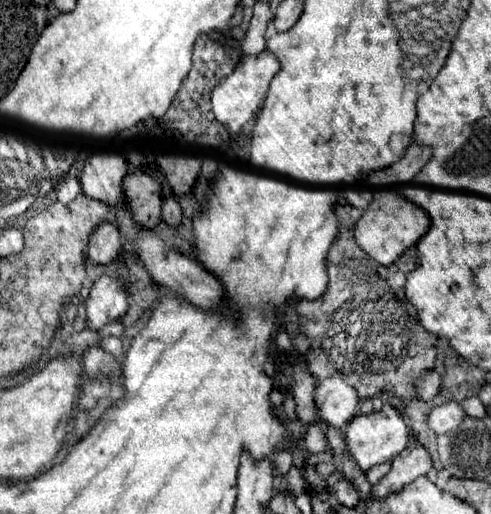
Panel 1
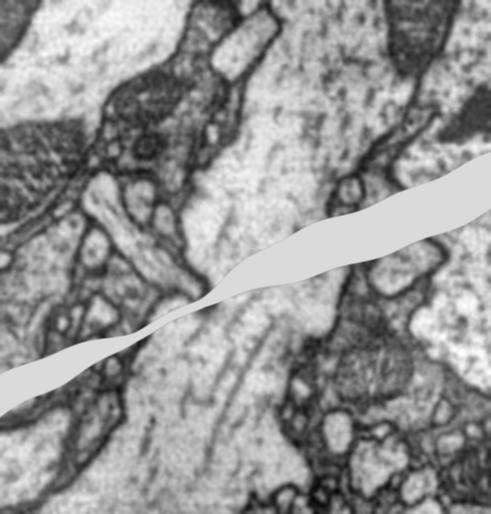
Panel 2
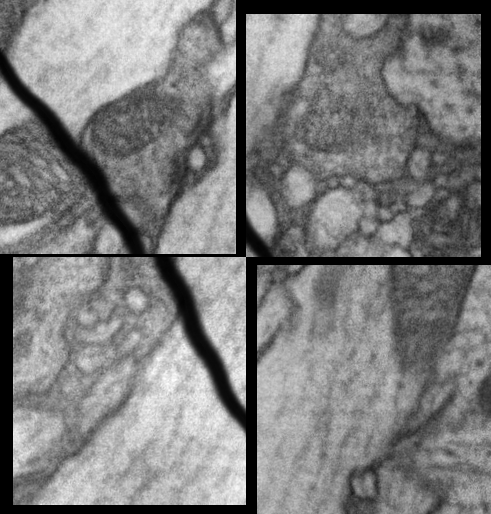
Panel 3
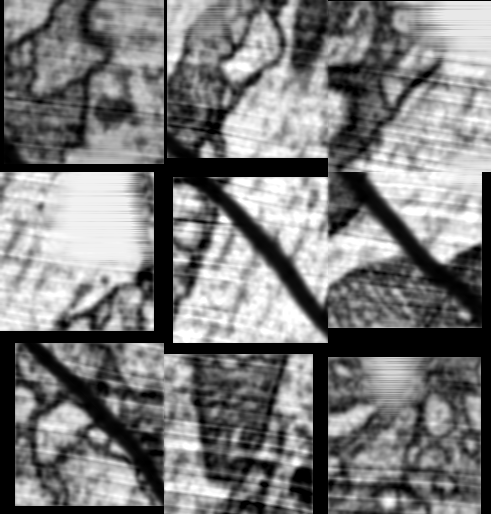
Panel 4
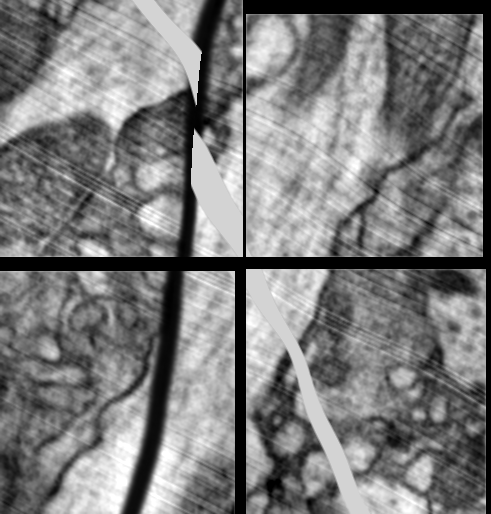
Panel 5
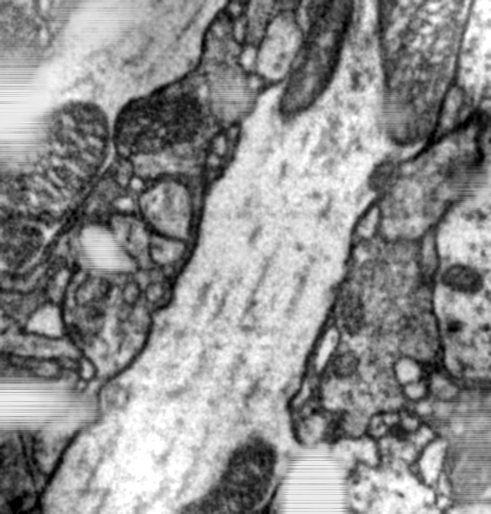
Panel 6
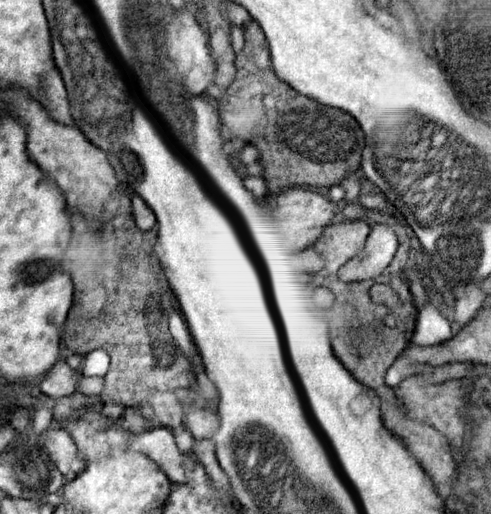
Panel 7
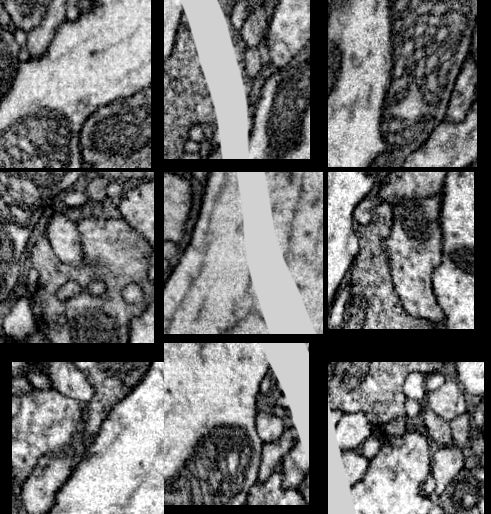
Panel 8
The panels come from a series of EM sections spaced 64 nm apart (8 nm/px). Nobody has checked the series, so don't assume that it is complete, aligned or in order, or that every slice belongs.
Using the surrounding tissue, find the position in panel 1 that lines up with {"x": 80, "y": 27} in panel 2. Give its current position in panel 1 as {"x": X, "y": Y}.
{"x": 83, "y": 67}

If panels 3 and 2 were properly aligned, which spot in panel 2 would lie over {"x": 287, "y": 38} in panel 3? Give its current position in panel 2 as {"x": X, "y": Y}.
{"x": 321, "y": 293}

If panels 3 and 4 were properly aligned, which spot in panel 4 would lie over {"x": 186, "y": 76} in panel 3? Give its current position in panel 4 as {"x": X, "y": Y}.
{"x": 194, "y": 74}

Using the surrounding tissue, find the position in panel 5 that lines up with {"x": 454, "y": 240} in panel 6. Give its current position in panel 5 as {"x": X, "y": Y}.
{"x": 438, "y": 248}

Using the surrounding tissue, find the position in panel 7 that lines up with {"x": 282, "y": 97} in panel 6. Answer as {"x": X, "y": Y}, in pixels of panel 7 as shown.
{"x": 189, "y": 108}

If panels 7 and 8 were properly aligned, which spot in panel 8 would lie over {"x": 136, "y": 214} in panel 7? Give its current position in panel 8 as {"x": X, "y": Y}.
{"x": 371, "y": 207}

